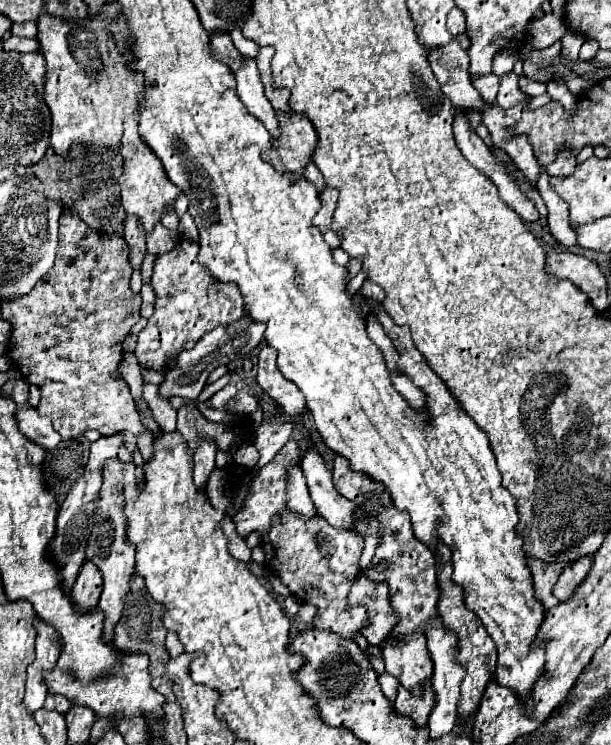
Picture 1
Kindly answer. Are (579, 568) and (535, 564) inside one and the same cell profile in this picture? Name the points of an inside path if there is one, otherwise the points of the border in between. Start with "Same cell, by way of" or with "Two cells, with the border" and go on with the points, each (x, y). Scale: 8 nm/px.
Two cells, with the border (560, 602), (559, 600), (556, 600), (556, 597), (553, 595), (552, 590), (555, 586), (555, 583), (558, 581), (559, 575), (562, 573), (563, 567)

